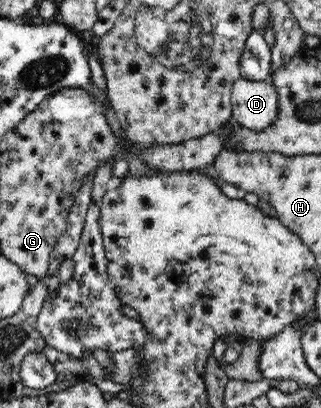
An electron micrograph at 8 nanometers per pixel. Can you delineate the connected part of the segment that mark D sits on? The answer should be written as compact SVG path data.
M240 78L232 86L231 97L232 118L252 132L274 126L280 116L278 91L269 80L254 82Z

